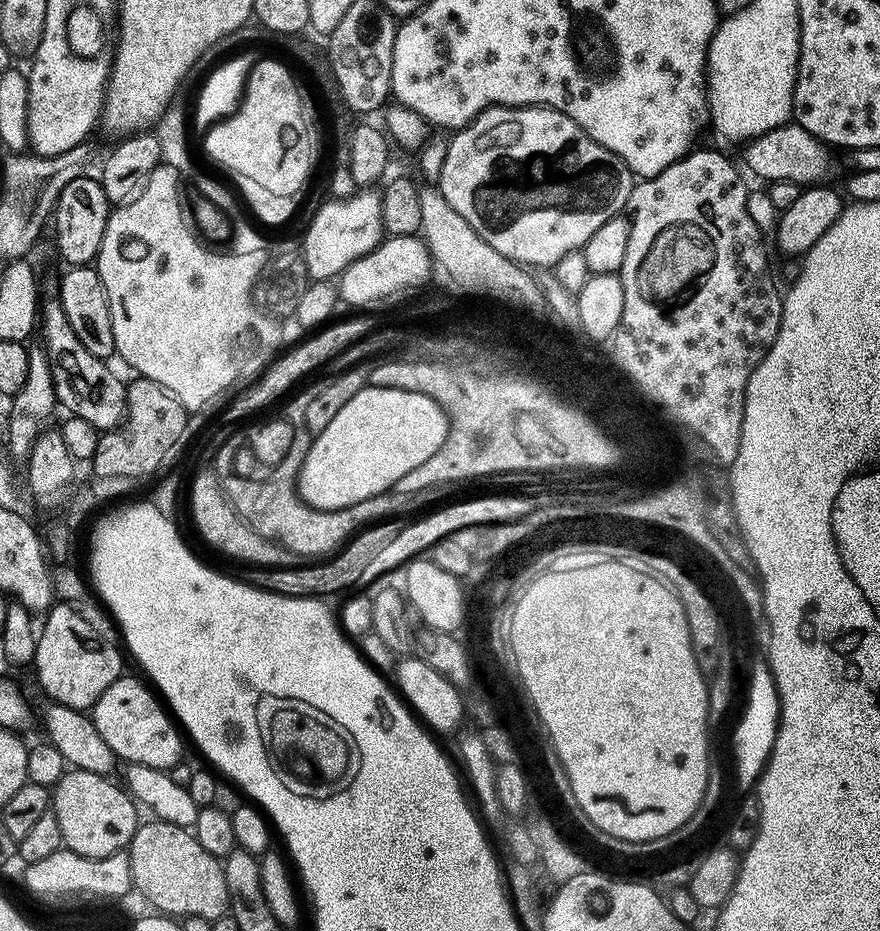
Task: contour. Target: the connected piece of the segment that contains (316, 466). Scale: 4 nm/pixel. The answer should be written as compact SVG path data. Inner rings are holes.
M365 386L326 430L315 433L299 474L300 499L318 510L338 510L395 489L404 474L439 450L448 425L448 413L424 393Z

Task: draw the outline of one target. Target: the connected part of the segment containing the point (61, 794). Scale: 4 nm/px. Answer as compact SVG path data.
M69 767L62 773L61 778L51 789L52 806L50 809L51 819L56 819L56 828L64 839L63 847L74 854L82 854L82 858L106 858L116 852L127 849L131 844L138 827L136 811L138 805L127 791L115 779L94 774L90 770Z

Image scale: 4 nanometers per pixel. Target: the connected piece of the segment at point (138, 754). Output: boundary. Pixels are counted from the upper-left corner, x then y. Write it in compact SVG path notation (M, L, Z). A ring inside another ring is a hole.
M143 679L140 680L115 680L102 698L98 698L90 715L106 746L110 746L121 761L169 770L182 760L185 741L157 693Z

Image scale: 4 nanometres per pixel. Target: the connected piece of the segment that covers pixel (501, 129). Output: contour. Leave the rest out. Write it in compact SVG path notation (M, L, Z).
M493 106L487 108L482 114L475 116L466 127L459 129L453 136L456 137L451 137L448 140L446 158L442 162L441 180L438 185L439 192L445 196L450 206L458 210L466 222L498 254L504 256L507 260L515 262L517 265L531 266L530 264L533 264L536 268L555 269L556 263L563 256L571 252L581 251L584 244L590 242L590 238L594 238L594 233L598 229L606 226L606 222L610 222L614 217L621 215L628 207L628 199L632 193L634 177L631 170L626 166L626 162L622 162L622 158L618 158L618 154L606 150L606 146L594 142L594 138L590 138L590 134L586 134L586 130L582 130L582 126L578 126L578 122L574 122L574 118L570 118L558 110L539 106L529 106L526 108Z

